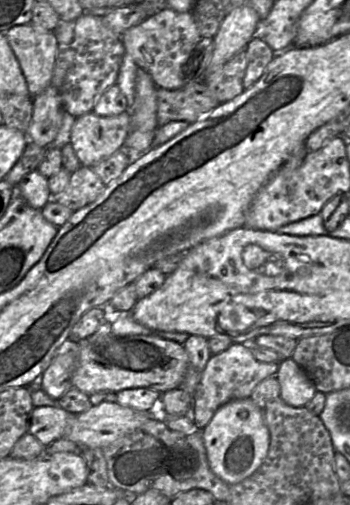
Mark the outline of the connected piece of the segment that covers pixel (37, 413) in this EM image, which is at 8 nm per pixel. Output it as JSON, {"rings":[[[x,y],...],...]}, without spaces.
{"rings":[[[60,406],[35,407],[31,413],[28,432],[45,447],[62,438],[74,415]]]}

